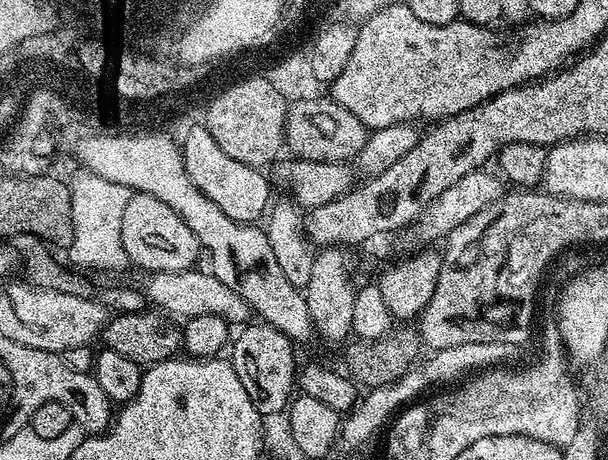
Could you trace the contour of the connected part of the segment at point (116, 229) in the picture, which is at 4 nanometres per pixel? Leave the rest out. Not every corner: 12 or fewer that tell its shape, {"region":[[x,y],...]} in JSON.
{"region":[[87,170],[73,190],[72,260],[129,267],[122,213],[130,190]]}

